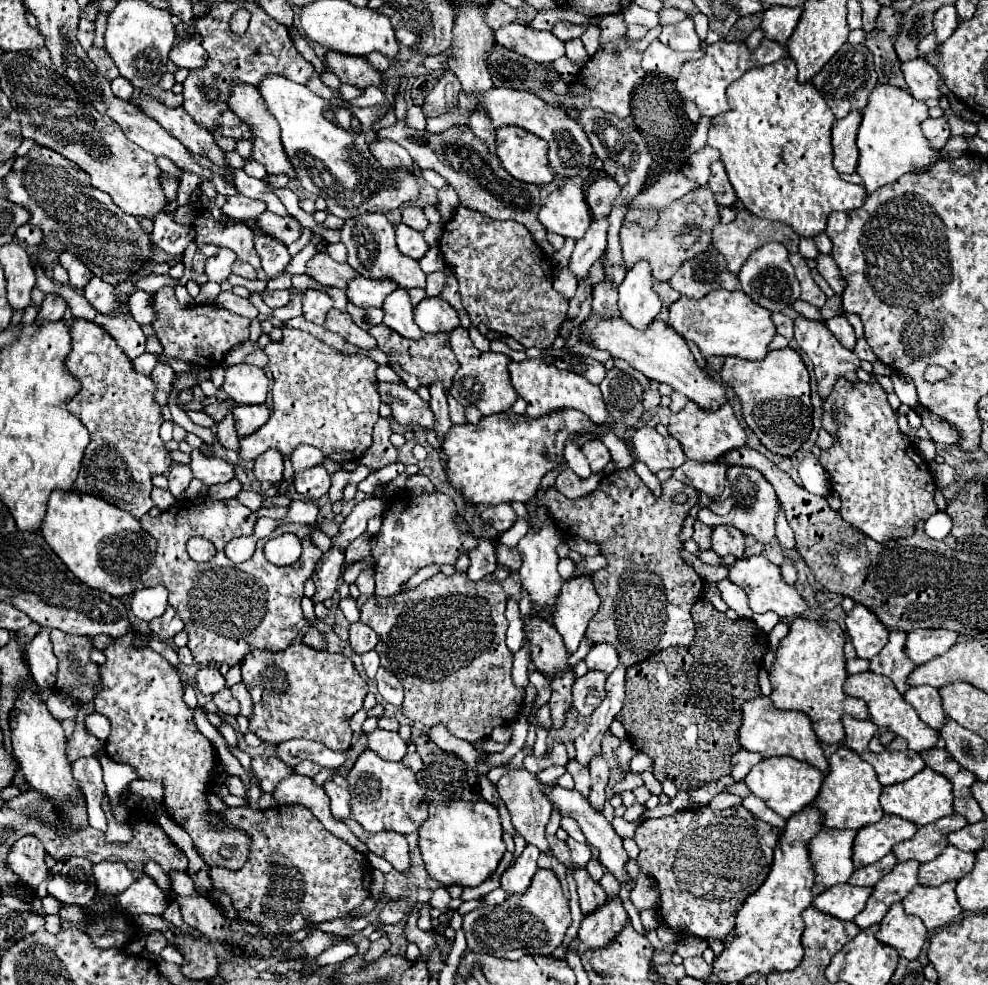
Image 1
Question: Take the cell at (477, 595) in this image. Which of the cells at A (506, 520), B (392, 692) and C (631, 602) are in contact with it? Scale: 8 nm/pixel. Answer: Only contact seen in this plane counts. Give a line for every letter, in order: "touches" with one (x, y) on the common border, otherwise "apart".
A: apart
B: touches (398, 680)
C: apart

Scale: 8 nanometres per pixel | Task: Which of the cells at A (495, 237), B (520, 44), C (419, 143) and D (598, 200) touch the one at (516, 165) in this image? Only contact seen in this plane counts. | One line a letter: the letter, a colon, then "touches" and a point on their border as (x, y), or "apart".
A: apart
B: apart
C: touches (514, 176)
D: apart

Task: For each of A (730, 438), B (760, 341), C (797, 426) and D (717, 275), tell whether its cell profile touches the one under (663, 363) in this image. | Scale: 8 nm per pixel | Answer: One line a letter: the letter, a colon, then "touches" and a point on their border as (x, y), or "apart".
A: touches (705, 408)
B: touches (674, 330)
C: touches (720, 381)
D: apart

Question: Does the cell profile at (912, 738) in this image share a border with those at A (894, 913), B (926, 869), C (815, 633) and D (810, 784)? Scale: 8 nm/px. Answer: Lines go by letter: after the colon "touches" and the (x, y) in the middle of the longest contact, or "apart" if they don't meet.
A: apart
B: apart
C: touches (855, 696)
D: apart

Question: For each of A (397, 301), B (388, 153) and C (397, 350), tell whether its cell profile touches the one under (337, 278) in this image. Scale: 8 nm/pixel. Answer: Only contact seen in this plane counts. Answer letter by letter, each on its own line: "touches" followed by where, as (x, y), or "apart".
A: apart
B: apart
C: apart

